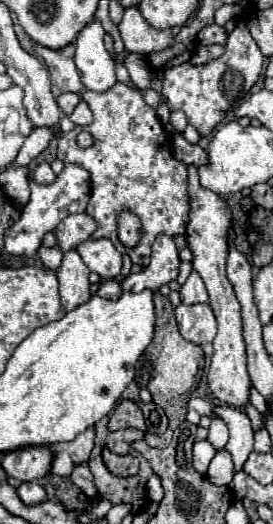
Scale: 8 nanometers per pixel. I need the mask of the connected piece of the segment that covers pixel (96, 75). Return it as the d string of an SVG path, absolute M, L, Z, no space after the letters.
M100 22L88 24L76 38L76 68L84 88L92 92L106 92L116 84L116 62L104 48L104 30Z

